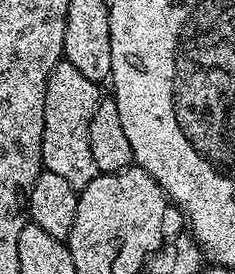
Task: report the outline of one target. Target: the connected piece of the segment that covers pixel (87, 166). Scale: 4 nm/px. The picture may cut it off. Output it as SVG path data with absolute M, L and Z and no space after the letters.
M60 59L57 67L53 67L53 71L49 75L49 83L45 87L45 127L43 128L43 168L46 172L53 175L61 175L61 179L65 179L65 183L72 185L75 190L84 189L89 183L93 183L93 179L99 176L99 168L97 163L93 163L93 151L89 151L89 123L93 119L93 111L97 111L101 100L99 94L100 86L96 82L85 79L85 75L81 75L81 71L77 71L77 67L73 67L73 63L69 63L65 59Z

